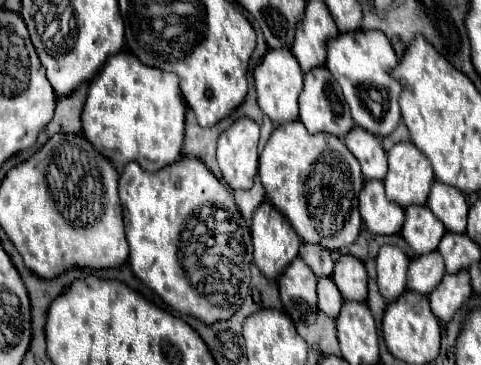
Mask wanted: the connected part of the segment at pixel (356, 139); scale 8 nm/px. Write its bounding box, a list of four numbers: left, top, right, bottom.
[343,126,387,180]

